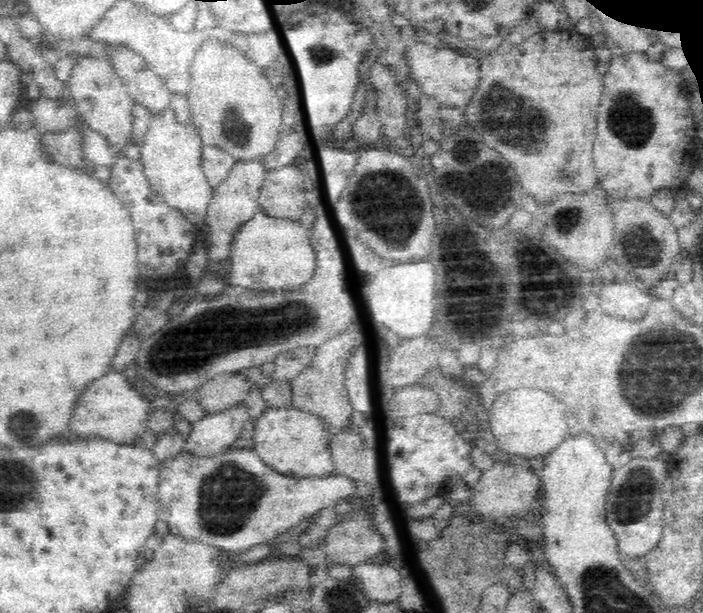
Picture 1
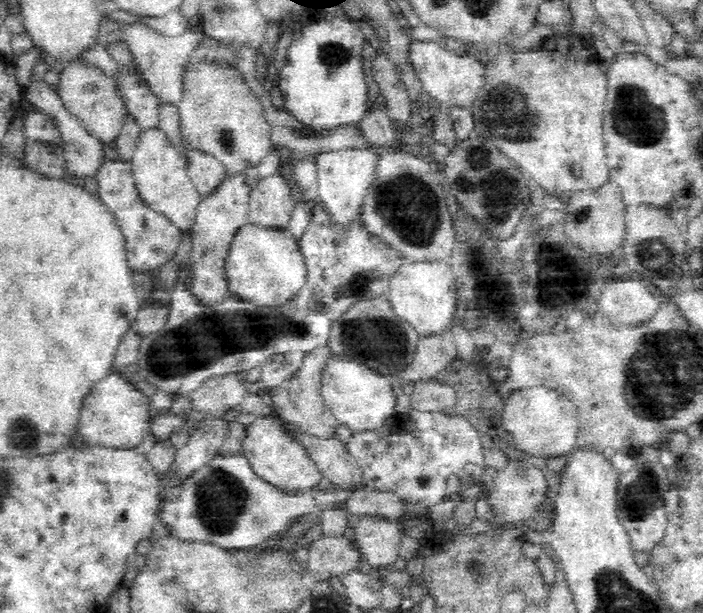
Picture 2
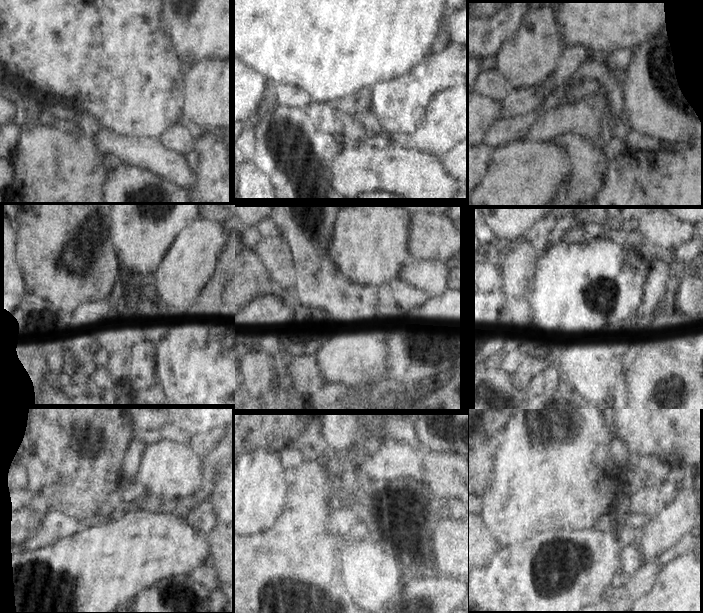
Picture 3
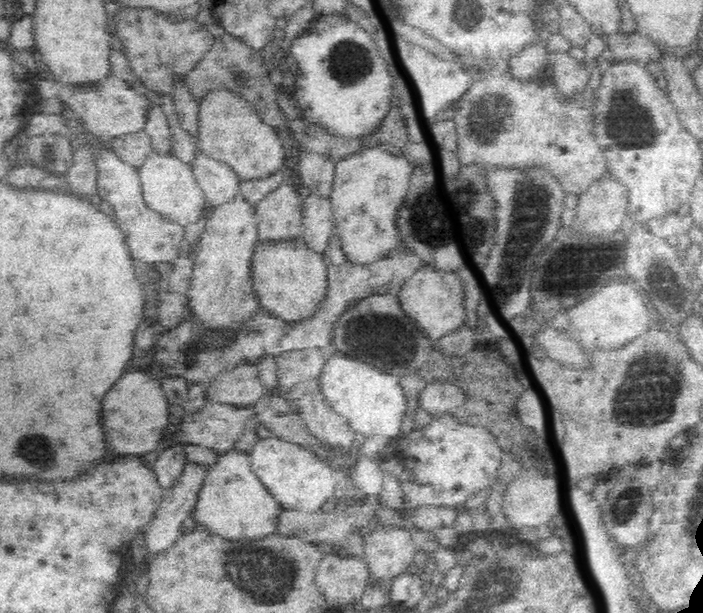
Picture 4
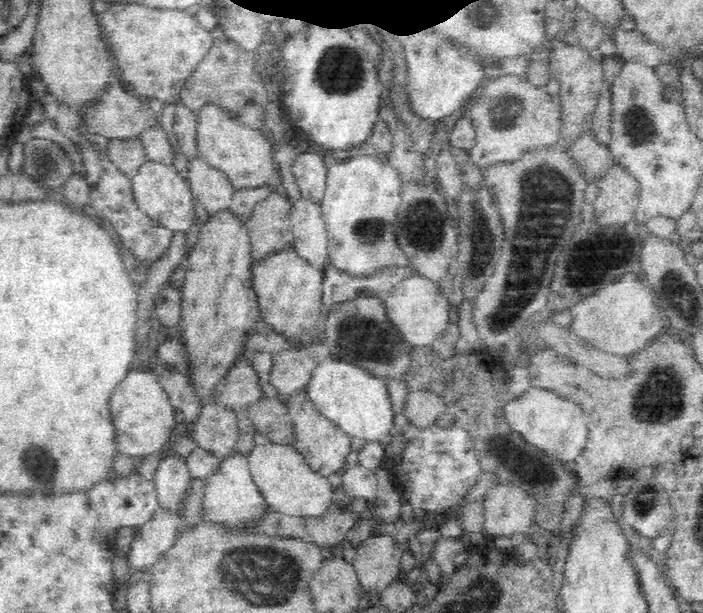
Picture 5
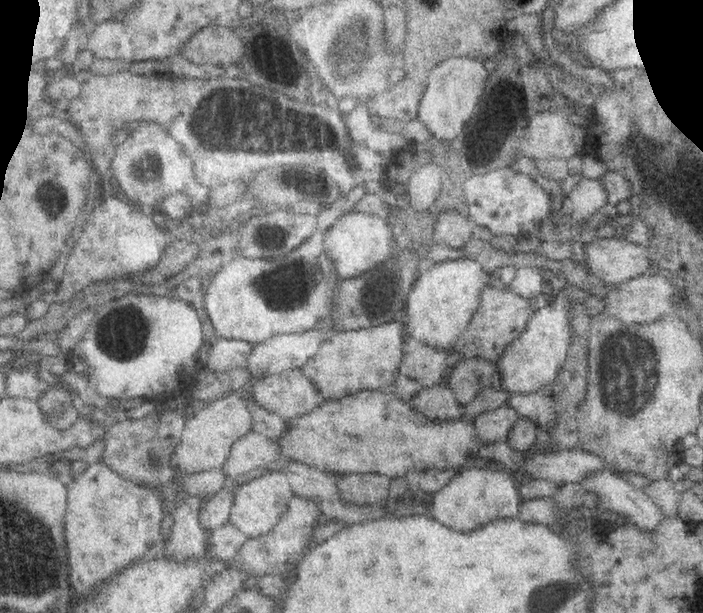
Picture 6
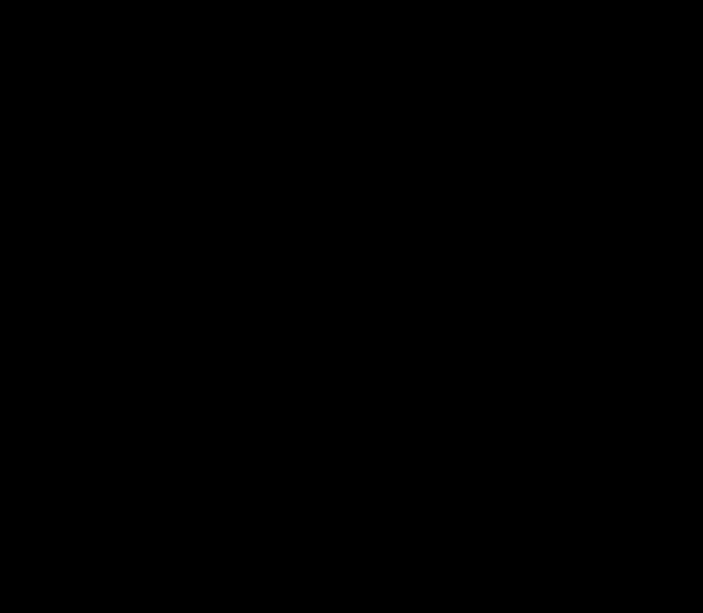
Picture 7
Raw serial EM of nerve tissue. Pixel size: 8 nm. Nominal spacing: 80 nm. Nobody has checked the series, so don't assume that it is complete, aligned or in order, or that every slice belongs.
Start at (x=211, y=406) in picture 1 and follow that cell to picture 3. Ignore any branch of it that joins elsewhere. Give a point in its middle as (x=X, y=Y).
(x=254, y=191)

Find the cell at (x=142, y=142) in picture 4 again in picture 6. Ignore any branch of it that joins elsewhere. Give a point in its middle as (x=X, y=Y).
(x=224, y=540)

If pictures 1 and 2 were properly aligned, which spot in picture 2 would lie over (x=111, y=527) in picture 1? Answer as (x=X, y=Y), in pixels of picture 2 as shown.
(x=104, y=529)

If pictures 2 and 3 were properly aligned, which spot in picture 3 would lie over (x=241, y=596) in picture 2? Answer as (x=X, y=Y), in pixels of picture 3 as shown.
(x=59, y=237)

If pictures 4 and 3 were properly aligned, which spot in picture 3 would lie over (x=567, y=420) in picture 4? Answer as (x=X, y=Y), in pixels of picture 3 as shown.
(x=260, y=539)

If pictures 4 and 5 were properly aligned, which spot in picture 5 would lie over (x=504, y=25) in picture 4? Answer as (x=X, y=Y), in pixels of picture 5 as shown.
(x=516, y=21)

